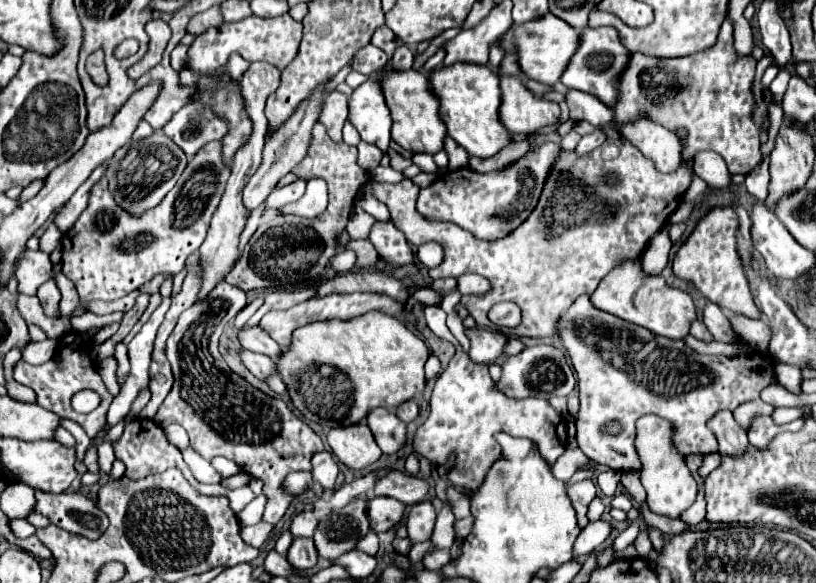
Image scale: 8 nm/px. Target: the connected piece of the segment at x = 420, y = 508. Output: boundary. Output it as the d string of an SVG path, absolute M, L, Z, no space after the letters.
M421 501L417 505L411 507L409 515L407 515L407 531L409 531L409 539L413 543L421 543L427 541L433 533L433 525L435 525L435 507L431 501Z

